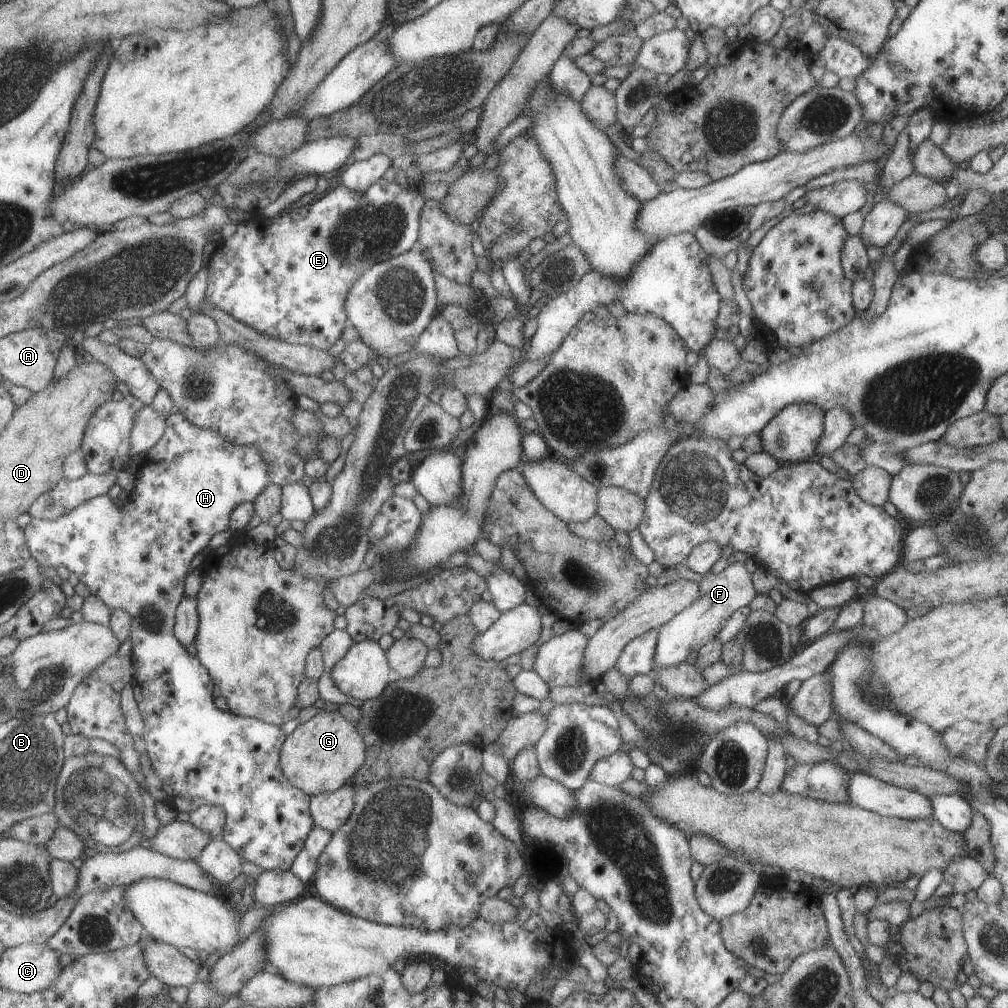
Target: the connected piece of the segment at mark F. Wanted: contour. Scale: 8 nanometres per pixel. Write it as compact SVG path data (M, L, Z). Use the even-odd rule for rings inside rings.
M735 561L729 562L719 574L702 574L701 582L697 583L699 598L691 602L691 606L681 610L677 616L673 616L669 622L659 626L653 654L653 670L677 666L687 660L691 650L701 648L705 642L716 636L735 610L748 606L757 594L751 580L751 568L749 563Z

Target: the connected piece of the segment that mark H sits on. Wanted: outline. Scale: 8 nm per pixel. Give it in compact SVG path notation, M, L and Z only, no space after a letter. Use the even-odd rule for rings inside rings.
M177 412L171 413L165 417L165 428L161 438L147 450L143 455L143 463L138 468L137 474L134 477L134 485L130 492L129 502L125 502L121 506L111 501L109 495L99 495L79 506L75 506L73 510L64 512L63 516L59 516L57 520L43 520L38 518L31 518L31 520L22 528L25 537L25 546L29 549L30 556L37 564L54 568L56 565L65 566L69 572L73 572L78 578L79 583L86 584L89 587L89 592L93 596L97 596L101 602L105 603L113 609L125 610L131 618L129 640L131 640L131 655L132 661L135 665L134 676L131 678L131 690L136 700L137 708L143 719L143 742L145 745L145 752L150 760L150 768L153 769L157 780L159 780L159 788L165 794L164 803L170 808L174 809L177 813L193 812L198 806L205 804L217 804L225 811L226 819L222 828L223 842L229 844L233 850L247 862L255 864L260 871L290 870L291 863L295 860L295 856L299 854L305 837L311 827L313 827L312 818L309 810L309 796L306 795L299 788L291 786L287 782L287 778L283 776L279 768L279 751L284 738L283 731L280 727L273 724L265 723L263 721L253 719L251 717L243 717L227 710L219 710L213 705L213 697L211 696L211 689L214 685L209 673L201 666L201 662L196 656L190 656L187 650L175 638L173 634L173 625L175 624L175 611L176 606L181 602L184 597L184 580L187 576L187 569L189 562L195 554L202 553L205 547L208 546L207 542L211 540L213 534L217 534L220 530L227 530L229 524L229 514L241 502L252 502L253 498L265 488L265 484L269 484L269 474L267 474L267 462L261 456L261 452L255 446L237 446L233 442L227 442L223 436L219 436L217 432L209 430L209 428L197 428L193 424L189 424L183 416Z

